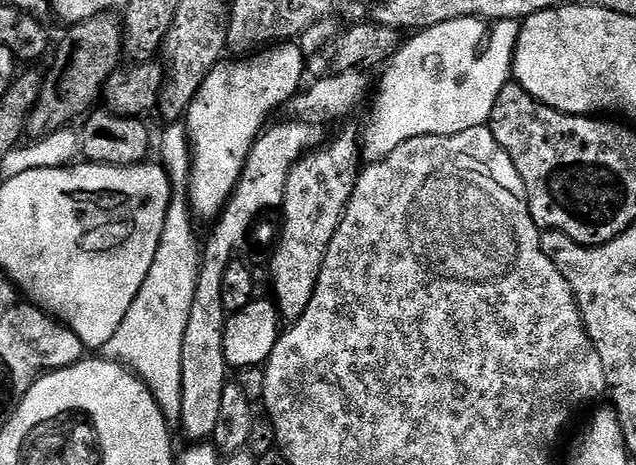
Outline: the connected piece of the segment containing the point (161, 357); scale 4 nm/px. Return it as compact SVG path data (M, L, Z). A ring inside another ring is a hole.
M169 121L164 126L159 163L173 187L173 196L163 225L163 237L155 261L151 261L151 273L147 273L147 281L143 281L143 289L139 289L131 309L127 309L127 317L123 317L123 325L119 325L115 337L107 341L103 355L140 377L149 386L165 420L170 425L177 425L181 422L180 354L192 297L195 296L202 248L199 239L197 243L197 231L193 228L195 216L189 206L188 133L181 121Z

